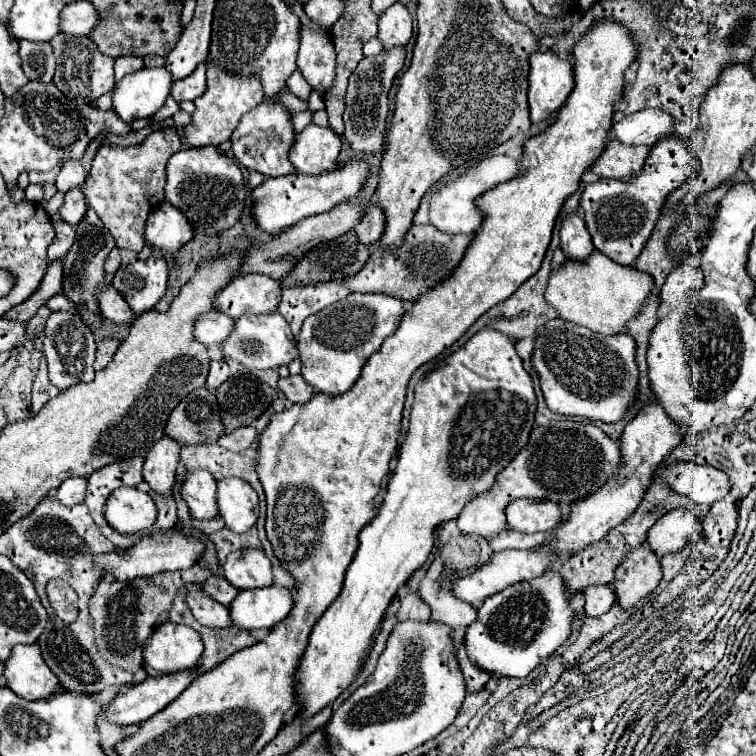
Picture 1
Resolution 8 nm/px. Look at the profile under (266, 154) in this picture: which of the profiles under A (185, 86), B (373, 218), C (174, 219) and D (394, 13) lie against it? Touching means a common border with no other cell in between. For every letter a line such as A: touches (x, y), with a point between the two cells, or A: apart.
A: apart
B: apart
C: apart
D: apart

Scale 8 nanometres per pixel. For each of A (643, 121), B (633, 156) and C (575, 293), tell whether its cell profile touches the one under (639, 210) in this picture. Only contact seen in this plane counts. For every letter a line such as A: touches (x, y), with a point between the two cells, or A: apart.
A: touches (663, 137)
B: touches (630, 176)
C: touches (611, 259)

